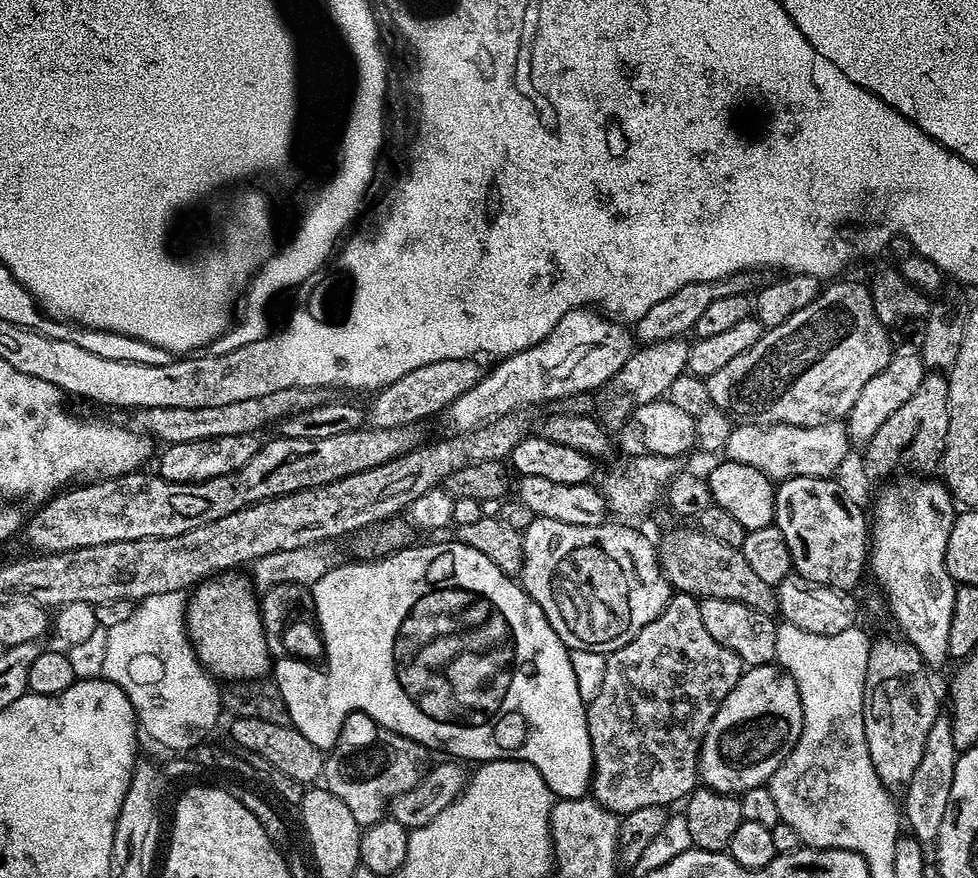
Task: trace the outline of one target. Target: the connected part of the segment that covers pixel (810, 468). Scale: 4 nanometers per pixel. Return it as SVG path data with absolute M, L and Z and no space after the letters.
M829 422L809 428L790 426L789 424L765 426L762 424L737 423L732 429L730 438L726 438L723 455L734 462L742 462L742 466L754 466L754 470L766 474L769 480L773 482L781 482L795 476L831 477L832 471L847 458L848 444L850 445L848 429L840 422Z

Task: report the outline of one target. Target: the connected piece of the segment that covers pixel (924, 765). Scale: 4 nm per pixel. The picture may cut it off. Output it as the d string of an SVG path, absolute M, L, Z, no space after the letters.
M940 714L926 737L922 760L914 771L907 787L903 789L902 816L906 828L911 835L920 841L921 845L935 845L938 830L942 826L942 818L946 818L946 806L950 806L950 786L954 782L954 766L958 750L954 746L952 721L947 715Z

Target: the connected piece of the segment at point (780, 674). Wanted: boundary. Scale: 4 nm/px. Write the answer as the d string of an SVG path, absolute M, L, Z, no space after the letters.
M775 663L741 671L740 681L726 694L700 747L698 780L715 792L739 794L767 785L794 750L802 734L802 698L795 678Z

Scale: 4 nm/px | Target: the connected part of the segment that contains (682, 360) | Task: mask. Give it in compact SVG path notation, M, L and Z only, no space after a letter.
M684 338L637 347L622 366L622 370L618 370L618 374L614 374L614 378L610 378L602 389L605 396L601 404L599 401L598 416L604 427L609 430L620 428L627 420L629 423L636 409L646 402L667 397L674 378L681 376L687 369L689 347L689 341Z

